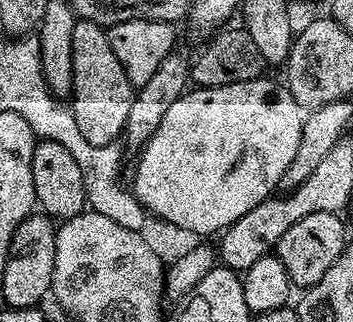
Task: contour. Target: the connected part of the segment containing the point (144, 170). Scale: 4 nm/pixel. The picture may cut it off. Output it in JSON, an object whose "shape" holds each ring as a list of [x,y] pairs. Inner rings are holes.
{"shape":[[[266,80],[232,83],[231,85],[221,85],[215,89],[194,87],[183,93],[180,99],[176,99],[176,103],[172,103],[172,107],[168,107],[168,111],[164,111],[164,119],[160,119],[160,127],[156,127],[152,139],[148,139],[148,143],[141,146],[139,153],[142,154],[139,155],[138,162],[134,165],[132,192],[134,198],[138,200],[138,204],[144,206],[159,222],[167,221],[168,224],[175,225],[176,228],[183,229],[186,233],[214,233],[214,235],[218,235],[223,229],[236,223],[236,219],[240,219],[240,215],[248,215],[248,211],[252,211],[252,207],[256,207],[261,201],[271,196],[278,189],[280,175],[284,175],[288,163],[292,163],[292,159],[296,155],[296,147],[300,144],[304,110],[298,106],[296,99],[285,84],[278,82],[277,85],[274,81]]]}

